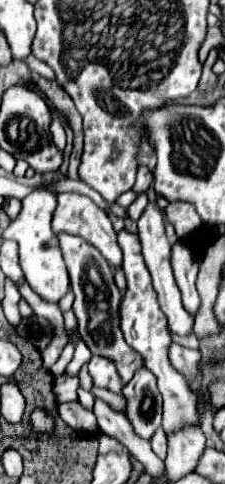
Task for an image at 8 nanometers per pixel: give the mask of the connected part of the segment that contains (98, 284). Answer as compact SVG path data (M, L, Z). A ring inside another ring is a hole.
M57 235L57 237L71 277L71 291L75 295L73 313L77 317L79 335L93 355L105 355L111 361L115 361L122 381L128 383L135 375L135 371L143 367L145 359L135 349L127 347L123 333L119 329L121 293L113 281L113 271L109 269L109 263L103 259L103 255L99 255L99 251L91 247L91 243L87 243L85 239L79 239L77 235Z

